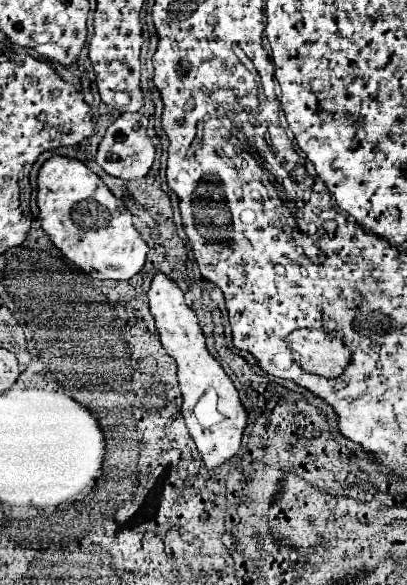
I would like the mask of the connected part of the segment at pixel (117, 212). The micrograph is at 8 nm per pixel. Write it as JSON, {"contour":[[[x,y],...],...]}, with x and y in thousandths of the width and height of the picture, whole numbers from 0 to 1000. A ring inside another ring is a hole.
{"contour":[[[130,265],[106,279],[91,303],[91,350],[125,415],[229,477],[322,477],[351,460],[366,422],[327,388],[322,364],[194,272]]]}

